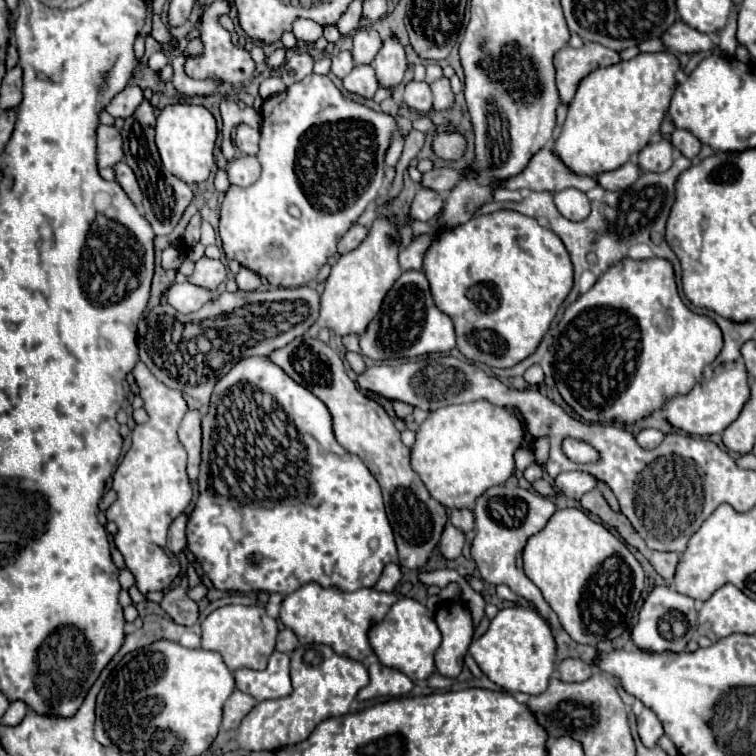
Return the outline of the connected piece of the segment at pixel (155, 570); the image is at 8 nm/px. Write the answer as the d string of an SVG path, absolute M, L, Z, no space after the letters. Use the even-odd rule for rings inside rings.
M138 362L132 374L136 378L136 384L140 388L140 398L144 400L144 408L150 418L146 424L140 424L132 430L132 446L114 472L114 490L118 492L118 498L106 510L106 518L116 522L118 526L118 534L114 538L116 548L122 552L128 570L134 574L136 586L140 588L142 594L146 594L156 590L168 590L168 586L180 572L178 558L166 548L166 534L174 518L178 518L186 510L186 506L192 502L192 486L186 474L186 450L178 440L178 426L188 410L188 404L180 390L172 390L166 384L162 384L144 362Z

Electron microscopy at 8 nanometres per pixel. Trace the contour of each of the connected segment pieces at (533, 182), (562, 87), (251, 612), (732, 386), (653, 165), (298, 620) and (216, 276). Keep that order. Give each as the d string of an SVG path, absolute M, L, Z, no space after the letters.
M538 150L520 174L496 182L496 186L508 190L538 190L538 192L540 190L558 192L564 188L578 188L586 192L590 188L596 188L598 182L596 178L570 174L570 170L566 170L566 166L560 162L560 158L554 152Z
M586 42L582 48L564 46L562 50L558 50L558 54L554 56L554 66L562 102L568 104L574 98L582 78L586 78L590 72L618 62L620 62L618 52L594 42Z
M222 606L206 616L202 622L202 648L218 652L226 666L236 672L238 668L264 670L270 654L274 652L278 626L276 620L258 606Z
M742 360L722 362L714 368L714 378L710 382L694 386L684 396L670 398L670 402L666 402L666 406L662 408L662 414L672 426L688 434L710 436L710 434L722 434L740 416L748 400L750 400L750 380L744 362Z
M660 140L656 144L648 144L640 154L638 154L638 164L640 168L648 172L666 172L672 162L674 162L674 146L670 140Z
M308 582L296 592L284 596L280 606L280 620L286 628L294 630L302 644L326 644L336 654L346 654L354 660L364 660L368 654L372 654L368 642L370 626L374 622L380 622L394 602L396 594L392 592L378 592L374 588L342 592L334 586L322 588L318 582Z
M202 256L198 262L194 262L194 272L188 278L196 286L206 286L208 290L218 290L220 282L226 280L226 266L220 260Z

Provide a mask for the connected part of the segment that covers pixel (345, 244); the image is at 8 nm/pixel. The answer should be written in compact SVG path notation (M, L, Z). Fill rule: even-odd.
M354 224L354 226L340 238L340 242L338 242L338 254L346 254L346 252L354 250L354 248L366 238L366 234L368 234L368 228L364 228L364 226L360 226L360 224Z

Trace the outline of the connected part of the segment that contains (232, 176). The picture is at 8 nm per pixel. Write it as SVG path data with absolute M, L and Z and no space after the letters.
M240 156L240 158L236 158L236 160L232 160L228 164L226 174L228 174L230 184L240 186L240 188L246 188L246 186L254 184L260 178L260 166L258 166L258 160L256 158Z

